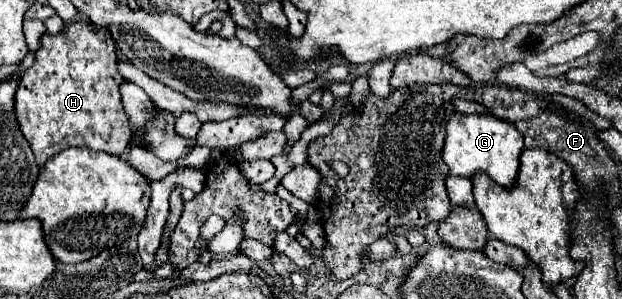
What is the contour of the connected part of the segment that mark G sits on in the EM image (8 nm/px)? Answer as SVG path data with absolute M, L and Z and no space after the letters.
M454 112L446 124L446 142L442 158L450 168L450 174L472 178L476 172L486 172L494 182L502 186L512 186L516 180L520 154L524 150L522 134L512 122L500 120L490 112L484 114L460 114Z

